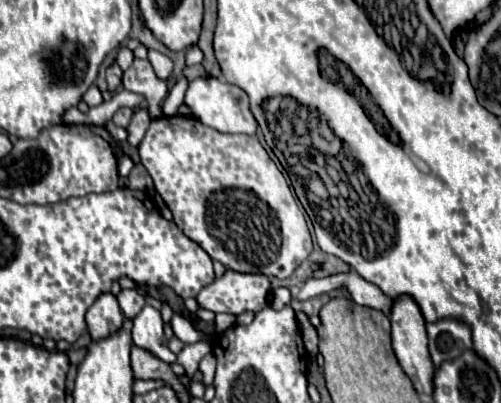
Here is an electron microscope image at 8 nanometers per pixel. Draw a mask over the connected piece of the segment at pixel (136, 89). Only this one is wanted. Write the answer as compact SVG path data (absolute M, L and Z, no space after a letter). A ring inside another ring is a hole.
M134 59L134 63L124 71L124 87L132 93L140 93L146 97L151 119L164 115L162 101L168 95L168 87L162 79L156 77L148 59Z

